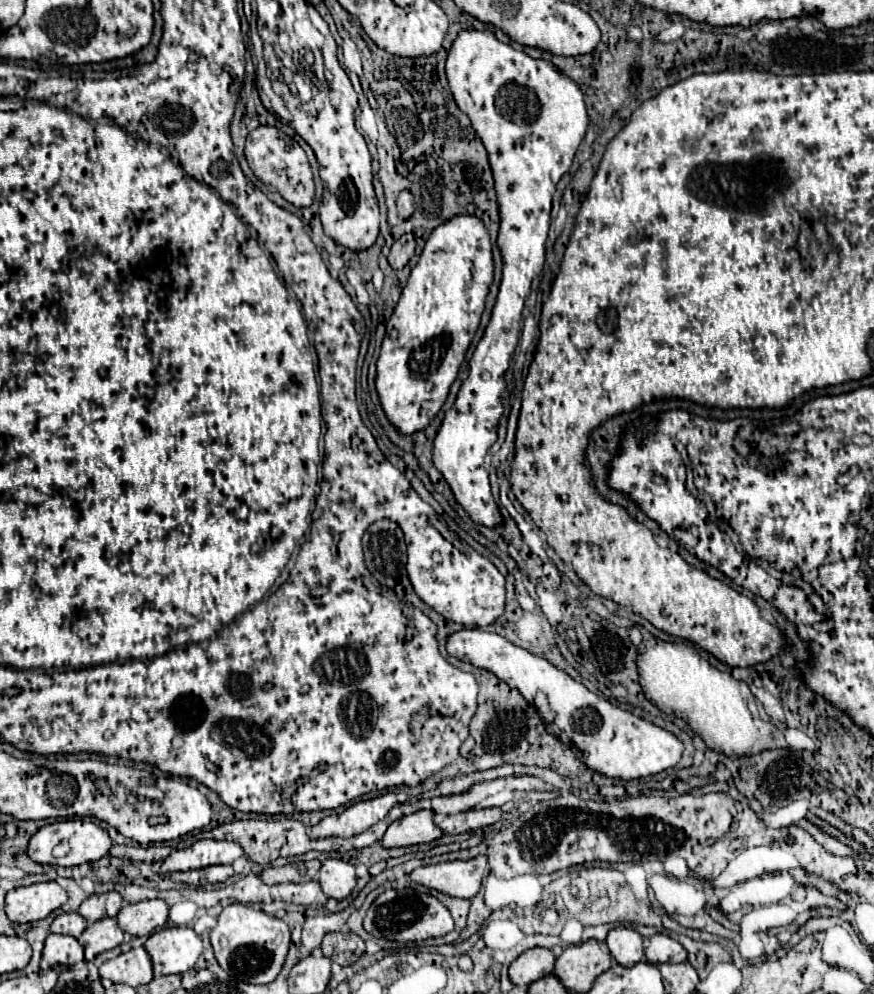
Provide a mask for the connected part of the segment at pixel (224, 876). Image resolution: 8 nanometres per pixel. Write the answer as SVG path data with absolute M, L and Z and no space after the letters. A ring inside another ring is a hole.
M213 865L207 867L207 881L209 883L223 883L233 875L233 867L231 865Z

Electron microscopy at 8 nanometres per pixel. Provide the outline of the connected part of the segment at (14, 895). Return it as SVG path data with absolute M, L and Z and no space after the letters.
M55 881L33 883L11 889L5 897L5 913L13 923L33 923L45 919L67 901L67 891Z

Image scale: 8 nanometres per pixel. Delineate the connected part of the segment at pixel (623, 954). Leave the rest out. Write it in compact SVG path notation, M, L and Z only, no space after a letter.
M613 927L607 935L607 947L617 963L631 967L631 963L639 963L645 959L643 937L631 927Z

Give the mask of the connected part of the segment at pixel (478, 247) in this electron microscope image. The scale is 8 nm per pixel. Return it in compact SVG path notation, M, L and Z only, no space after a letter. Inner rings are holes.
M455 215L431 231L423 253L413 267L401 299L387 323L387 339L383 339L377 359L377 393L389 421L405 435L421 431L443 407L449 387L455 381L465 359L469 343L479 327L485 299L493 283L495 265L491 253L491 237L483 221L475 215Z

